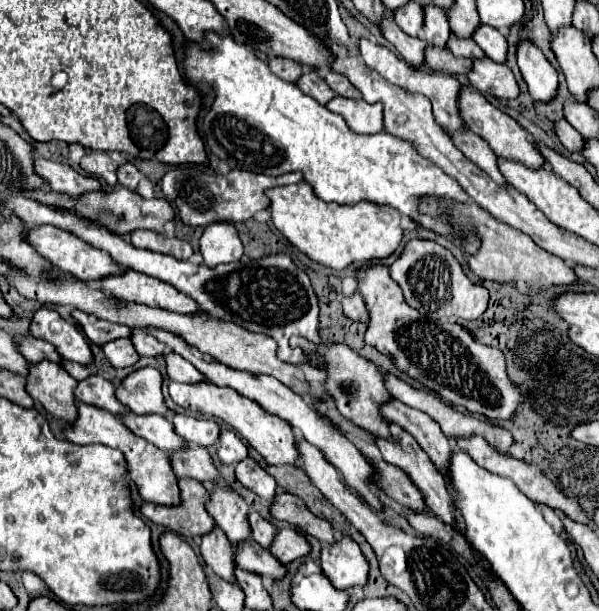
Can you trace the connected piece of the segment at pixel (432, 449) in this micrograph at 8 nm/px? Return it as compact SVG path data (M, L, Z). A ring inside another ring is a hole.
M398 399L388 401L384 405L382 413L390 421L394 421L402 429L406 429L418 441L418 445L428 453L430 461L436 465L436 469L442 477L444 477L444 473L448 473L448 461L452 459L450 439L444 437L444 433L440 431L440 425L432 417L428 417L426 413L416 411L408 405L402 405Z

